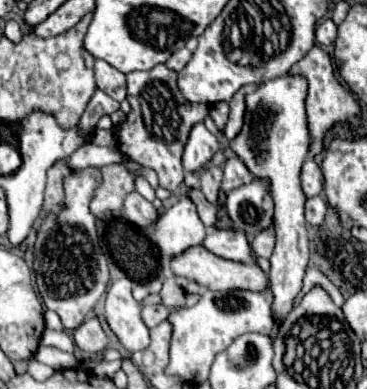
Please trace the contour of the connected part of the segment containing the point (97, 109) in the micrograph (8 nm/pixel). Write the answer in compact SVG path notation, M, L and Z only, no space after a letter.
M98 89L98 91L92 95L92 99L90 99L90 103L88 103L88 107L86 107L86 111L84 111L82 119L80 119L82 133L88 137L88 135L94 131L98 119L100 119L102 115L114 113L116 109L120 109L120 103L114 101L114 99L112 99L110 95L106 95L104 91Z

